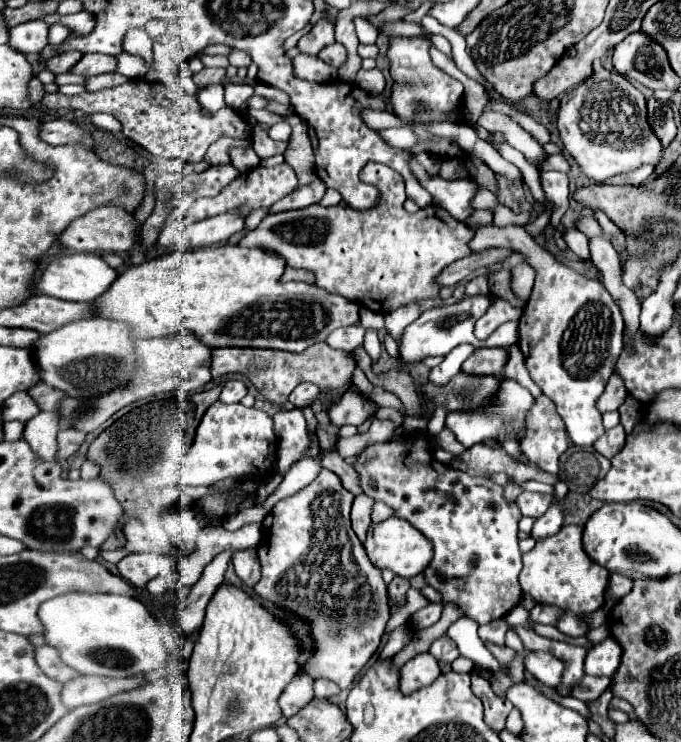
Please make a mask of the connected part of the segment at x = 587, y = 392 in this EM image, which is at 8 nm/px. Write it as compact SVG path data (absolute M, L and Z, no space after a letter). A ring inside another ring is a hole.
M485 224L477 226L473 234L469 242L471 252L483 252L495 246L515 248L525 254L529 264L537 270L533 292L519 320L519 348L525 356L531 380L557 404L557 412L573 444L591 446L605 432L595 402L603 394L623 348L623 316L617 302L601 282L587 280L573 268L557 262L547 250L537 246L519 224ZM569 326L575 326L575 334L571 332L571 338L565 342L563 332Z

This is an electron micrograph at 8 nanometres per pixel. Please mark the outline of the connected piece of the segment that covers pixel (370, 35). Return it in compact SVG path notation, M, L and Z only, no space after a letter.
M353 18L353 24L355 24L355 30L357 30L361 44L373 44L377 40L379 32L367 18Z

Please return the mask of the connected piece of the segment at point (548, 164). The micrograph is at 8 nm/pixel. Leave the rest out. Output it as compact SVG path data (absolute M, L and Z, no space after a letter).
M557 154L557 156L549 156L549 158L543 162L543 172L547 172L547 170L569 172L569 170L571 170L571 166L569 166L569 162L567 162L567 158L565 158L565 156Z

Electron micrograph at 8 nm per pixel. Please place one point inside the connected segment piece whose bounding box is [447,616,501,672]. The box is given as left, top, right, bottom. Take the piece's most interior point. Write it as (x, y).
(463, 632)

